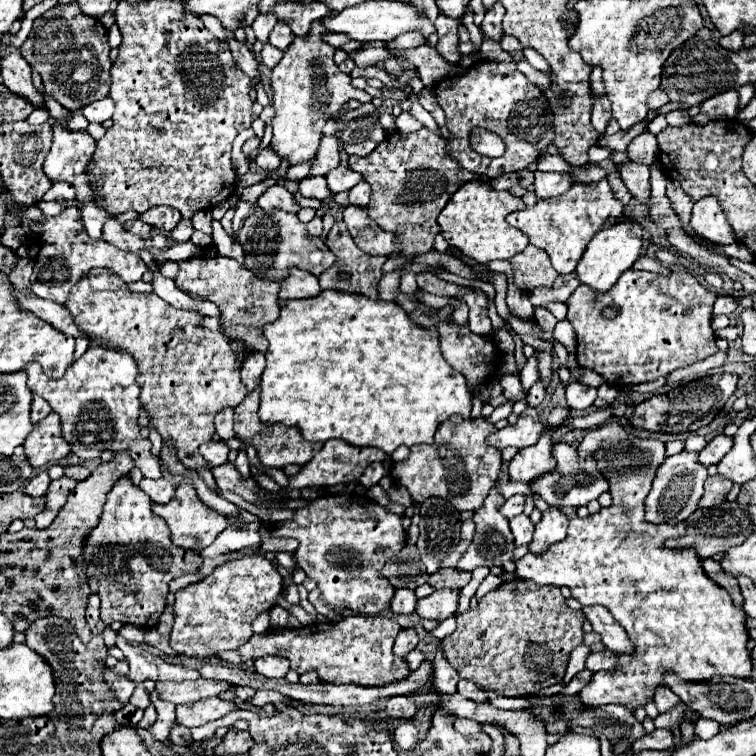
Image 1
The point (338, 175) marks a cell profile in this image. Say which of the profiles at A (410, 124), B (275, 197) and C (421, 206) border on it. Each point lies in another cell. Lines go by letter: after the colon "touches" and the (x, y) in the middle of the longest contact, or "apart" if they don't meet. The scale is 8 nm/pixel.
A: apart
B: apart
C: touches (355, 171)

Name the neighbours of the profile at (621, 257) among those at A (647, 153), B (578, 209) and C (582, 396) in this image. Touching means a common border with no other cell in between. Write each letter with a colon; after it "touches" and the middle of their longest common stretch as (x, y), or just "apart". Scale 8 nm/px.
A: apart
B: touches (591, 239)
C: apart

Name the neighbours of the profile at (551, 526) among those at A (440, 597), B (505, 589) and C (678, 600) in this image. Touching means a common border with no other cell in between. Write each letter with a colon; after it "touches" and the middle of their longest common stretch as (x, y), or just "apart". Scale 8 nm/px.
A: apart
B: apart
C: touches (552, 543)

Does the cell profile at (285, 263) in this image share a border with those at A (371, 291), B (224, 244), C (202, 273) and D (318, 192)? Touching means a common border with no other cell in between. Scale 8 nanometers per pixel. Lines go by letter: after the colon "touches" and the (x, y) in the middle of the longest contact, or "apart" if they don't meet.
A: touches (332, 252)
B: touches (241, 249)
C: touches (259, 278)
D: apart

